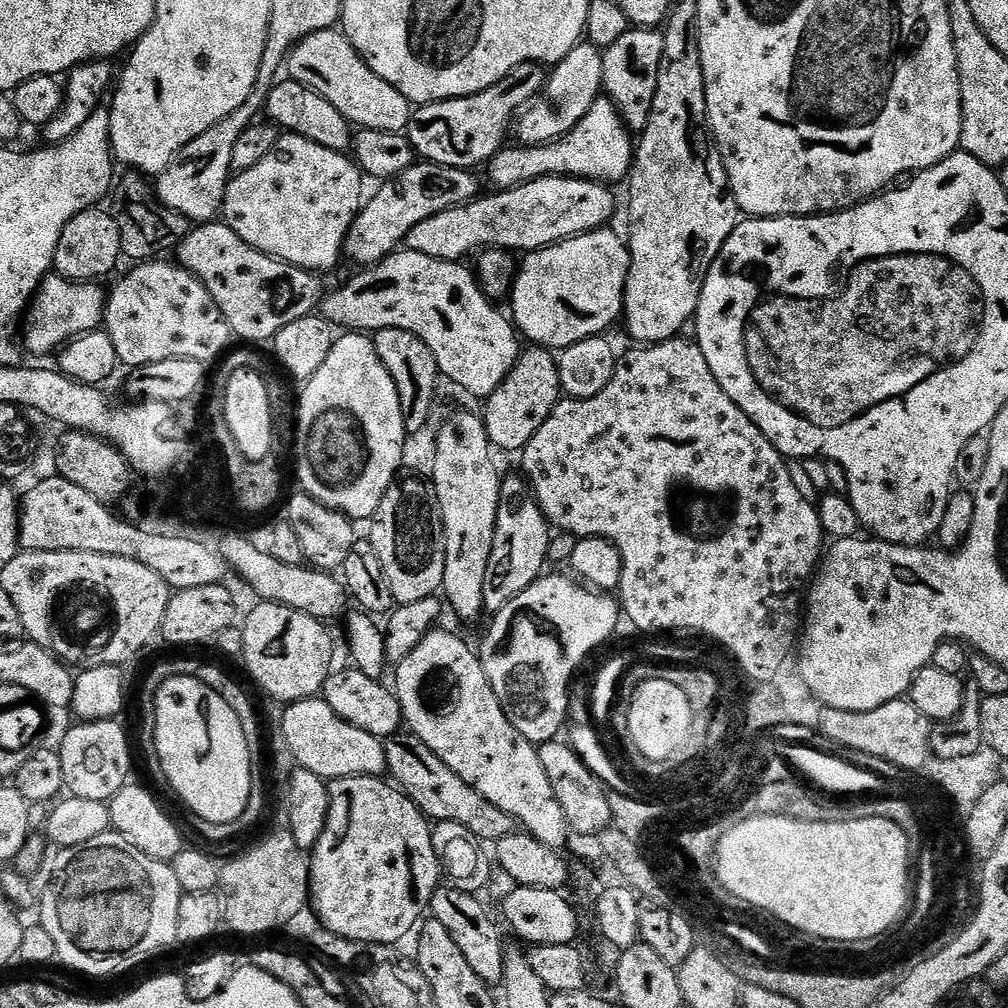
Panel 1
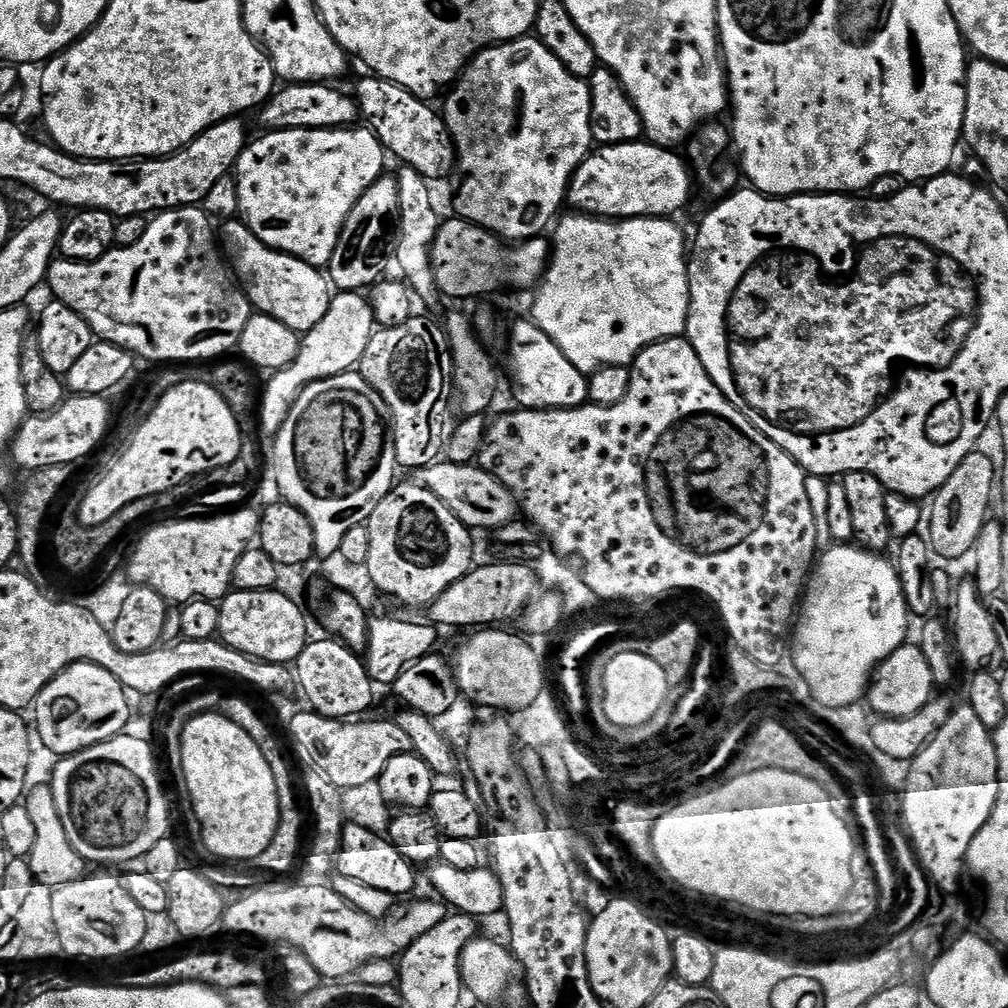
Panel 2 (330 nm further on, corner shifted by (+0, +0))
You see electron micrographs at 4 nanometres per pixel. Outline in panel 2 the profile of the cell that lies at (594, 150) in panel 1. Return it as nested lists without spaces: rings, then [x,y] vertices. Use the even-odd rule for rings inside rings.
[[[365,75],[365,80],[360,80],[354,89],[356,103],[360,106],[360,115],[363,123],[372,129],[372,133],[383,142],[385,149],[392,152],[404,164],[409,164],[420,176],[429,176],[432,180],[440,180],[443,176],[453,175],[457,167],[456,145],[448,127],[444,125],[444,117],[439,111],[431,108],[431,103],[425,102],[421,97],[410,94],[402,86],[389,80],[382,80],[378,76]]]

